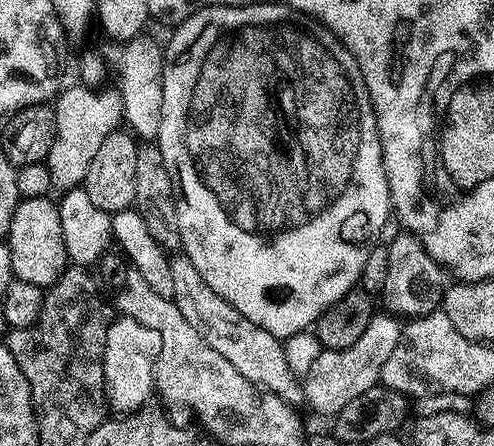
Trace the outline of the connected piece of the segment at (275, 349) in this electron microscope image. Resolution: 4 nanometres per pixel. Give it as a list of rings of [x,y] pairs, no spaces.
[[[180,256],[172,260],[170,274],[174,281],[174,294],[172,301],[182,310],[182,318],[206,338],[242,378],[246,378],[258,390],[263,390],[267,395],[277,396],[289,406],[303,405],[304,389],[301,381],[290,370],[290,362],[286,362],[286,354],[281,337],[270,334],[264,326],[254,326],[250,318],[242,318],[240,309],[232,305],[231,300],[227,300],[224,295],[214,294],[213,285],[209,284],[208,277],[200,273],[200,269],[195,268],[187,257]]]

